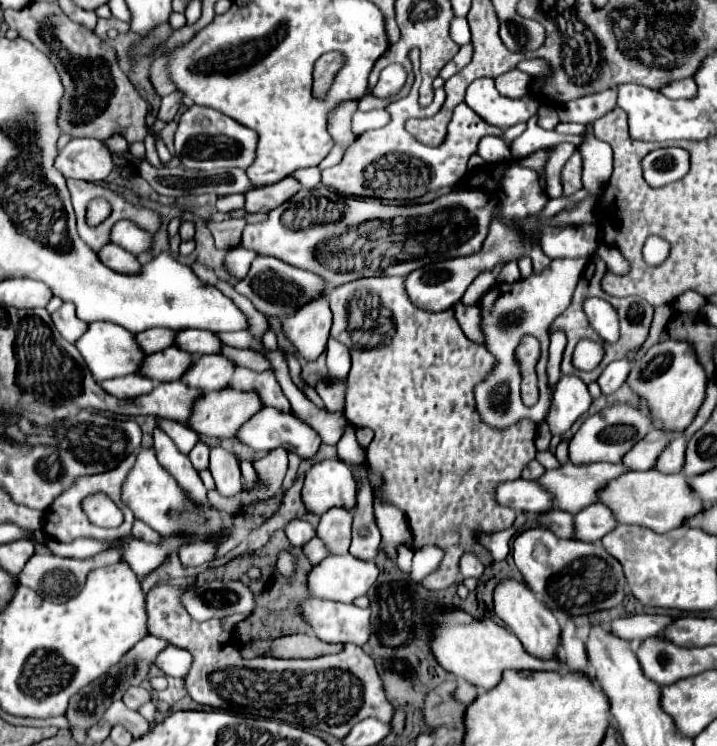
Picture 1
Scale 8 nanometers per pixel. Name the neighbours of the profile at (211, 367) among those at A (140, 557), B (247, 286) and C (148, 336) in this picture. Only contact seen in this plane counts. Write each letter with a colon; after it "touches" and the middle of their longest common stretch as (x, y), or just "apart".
A: apart
B: apart
C: apart

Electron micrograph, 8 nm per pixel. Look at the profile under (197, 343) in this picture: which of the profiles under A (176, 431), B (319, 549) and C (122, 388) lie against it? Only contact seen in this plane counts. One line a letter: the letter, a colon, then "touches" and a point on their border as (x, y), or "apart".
A: apart
B: apart
C: apart

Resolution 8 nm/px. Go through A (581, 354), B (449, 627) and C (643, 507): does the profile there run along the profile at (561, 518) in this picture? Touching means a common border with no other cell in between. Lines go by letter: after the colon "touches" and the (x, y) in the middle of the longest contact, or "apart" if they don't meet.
A: apart
B: apart
C: apart

